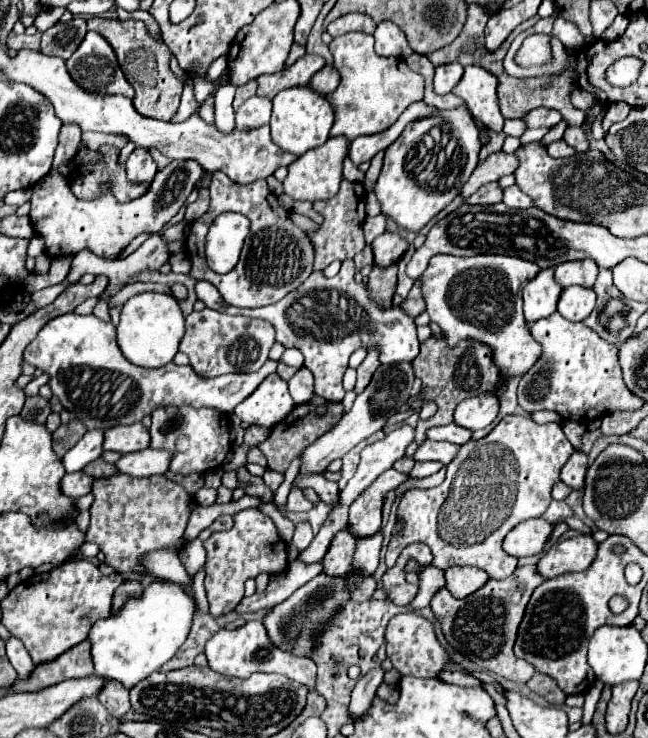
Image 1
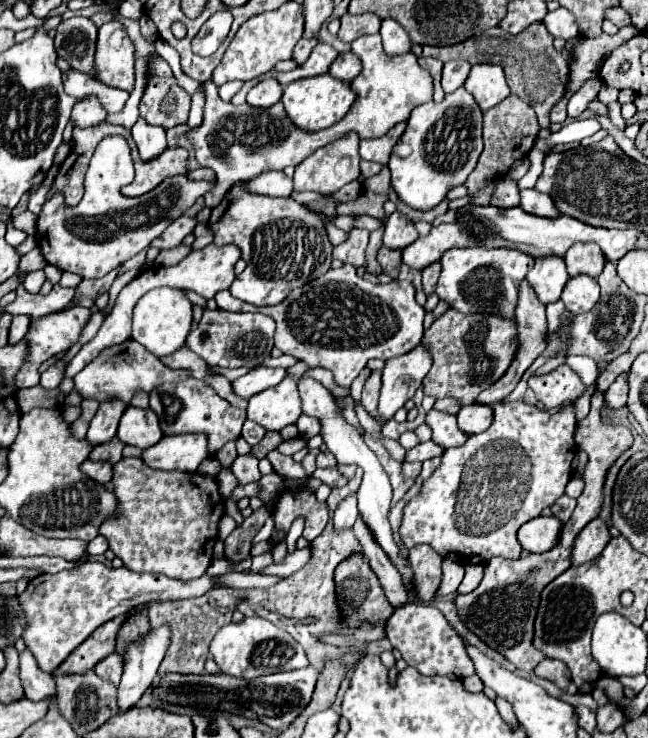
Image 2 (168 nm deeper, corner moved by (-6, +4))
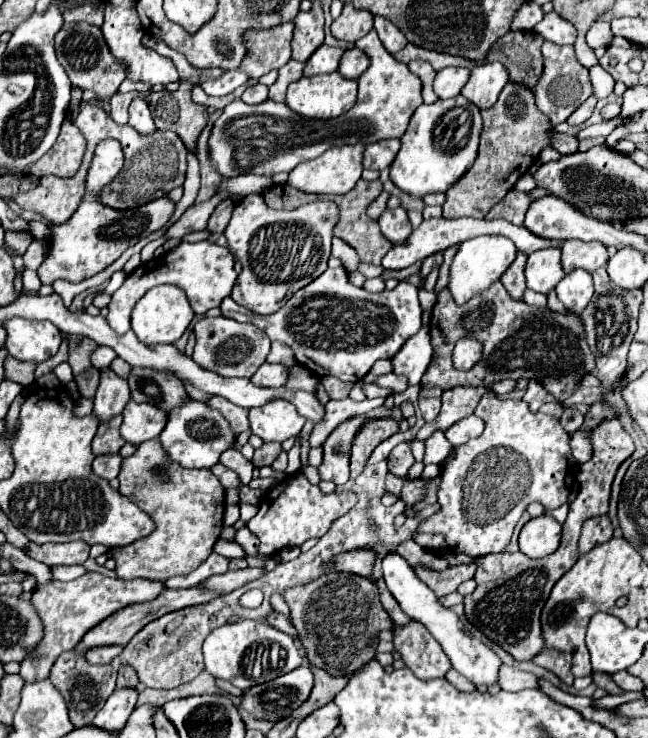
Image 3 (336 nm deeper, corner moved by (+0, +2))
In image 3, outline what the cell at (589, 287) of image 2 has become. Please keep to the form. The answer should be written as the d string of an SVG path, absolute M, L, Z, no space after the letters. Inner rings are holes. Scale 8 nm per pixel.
M574 269L556 285L558 299L570 313L582 313L594 295L592 275L584 269Z

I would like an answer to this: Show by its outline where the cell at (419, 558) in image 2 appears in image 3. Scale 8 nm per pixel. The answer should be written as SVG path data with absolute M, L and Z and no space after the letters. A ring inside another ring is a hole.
M470 563L470 565L456 565L456 567L450 567L442 573L434 573L430 569L422 569L422 567L416 567L416 575L420 581L424 581L438 597L444 597L448 593L454 593L458 589L460 583L472 579L476 573L476 563Z

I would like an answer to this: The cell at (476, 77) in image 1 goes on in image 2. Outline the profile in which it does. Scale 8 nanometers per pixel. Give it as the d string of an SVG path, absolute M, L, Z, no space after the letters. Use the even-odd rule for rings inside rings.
M472 65L472 71L464 83L464 89L474 95L478 107L488 111L510 95L500 65Z

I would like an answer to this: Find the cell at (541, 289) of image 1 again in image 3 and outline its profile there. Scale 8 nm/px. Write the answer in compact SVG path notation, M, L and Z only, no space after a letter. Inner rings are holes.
M558 247L540 249L540 251L534 251L532 255L528 255L526 281L528 281L530 289L546 295L550 289L556 287L556 283L564 275L566 273L562 271L562 265L560 265L560 249Z

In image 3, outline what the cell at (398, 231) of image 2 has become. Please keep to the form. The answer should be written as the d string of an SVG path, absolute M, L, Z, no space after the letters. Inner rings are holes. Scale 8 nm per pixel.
M396 207L396 209L386 209L380 217L378 217L378 225L382 229L382 235L390 241L390 243L404 243L412 231L412 225L408 221L406 209Z

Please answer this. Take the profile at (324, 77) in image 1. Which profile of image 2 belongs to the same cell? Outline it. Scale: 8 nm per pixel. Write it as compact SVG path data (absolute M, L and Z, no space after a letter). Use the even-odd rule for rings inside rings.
M342 53L336 57L336 61L330 65L330 71L328 75L332 75L334 79L340 79L340 81L346 81L350 83L358 73L360 73L360 59L354 55L354 53Z

